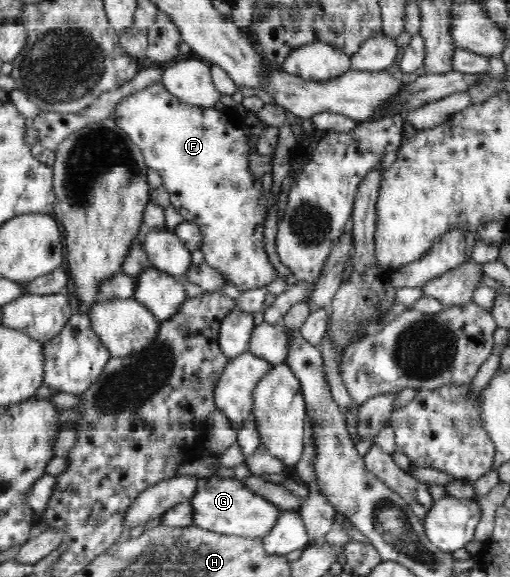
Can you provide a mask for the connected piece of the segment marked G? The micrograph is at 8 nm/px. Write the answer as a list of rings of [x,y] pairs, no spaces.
[[[216,475],[205,479],[189,502],[194,509],[193,525],[219,534],[238,535],[238,537],[244,538],[264,539],[265,535],[277,525],[283,514],[277,504],[272,503],[265,496],[258,495],[240,480],[221,478]]]

